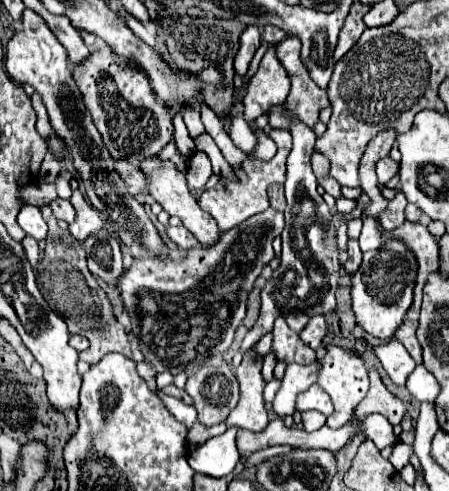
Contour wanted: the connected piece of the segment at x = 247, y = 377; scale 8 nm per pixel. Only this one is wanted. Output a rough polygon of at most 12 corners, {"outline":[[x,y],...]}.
{"outline":[[254,348],[234,374],[240,402],[226,424],[262,432],[268,414],[262,396],[262,358]]}

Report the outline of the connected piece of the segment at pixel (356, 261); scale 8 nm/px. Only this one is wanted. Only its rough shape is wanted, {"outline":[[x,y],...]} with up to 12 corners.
{"outline":[[348,240],[348,260],[342,264],[352,276],[362,264],[358,240]]}

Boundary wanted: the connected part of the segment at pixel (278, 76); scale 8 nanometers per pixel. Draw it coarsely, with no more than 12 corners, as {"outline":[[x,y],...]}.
{"outline":[[270,46],[246,94],[246,122],[281,105],[290,79]]}

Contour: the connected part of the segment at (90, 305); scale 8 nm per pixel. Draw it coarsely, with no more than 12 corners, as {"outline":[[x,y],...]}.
{"outline":[[48,206],[38,288],[90,366],[130,356],[128,334],[86,268],[86,254]]}

